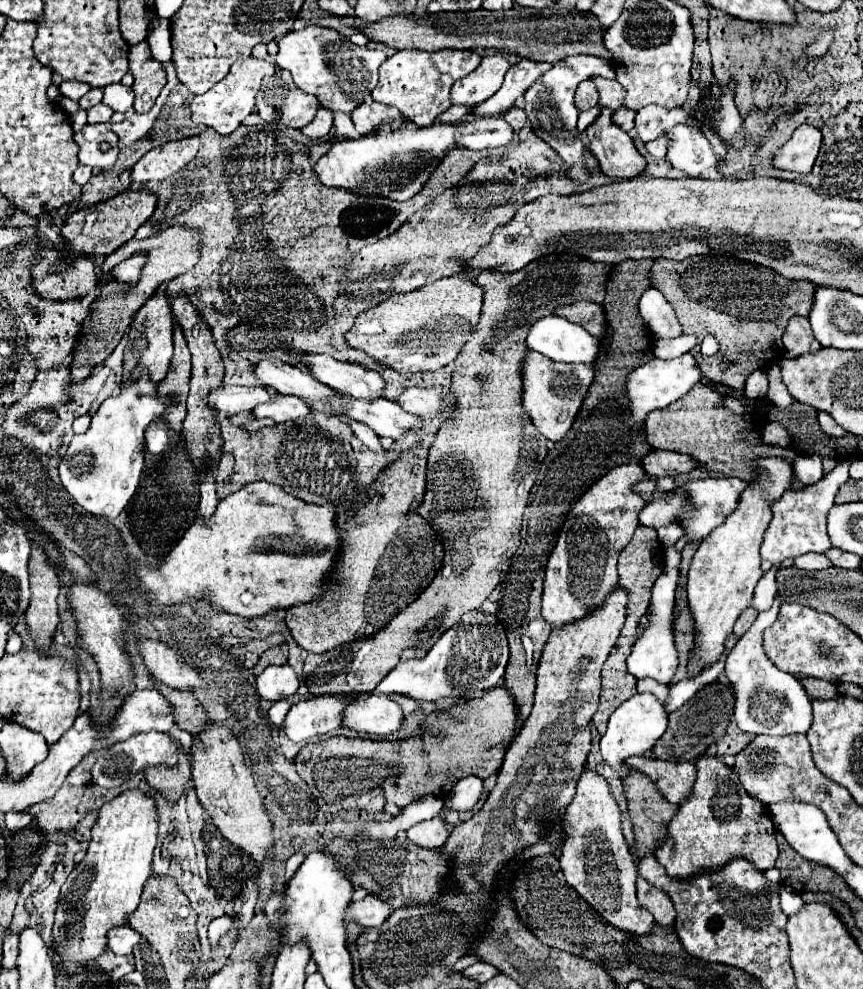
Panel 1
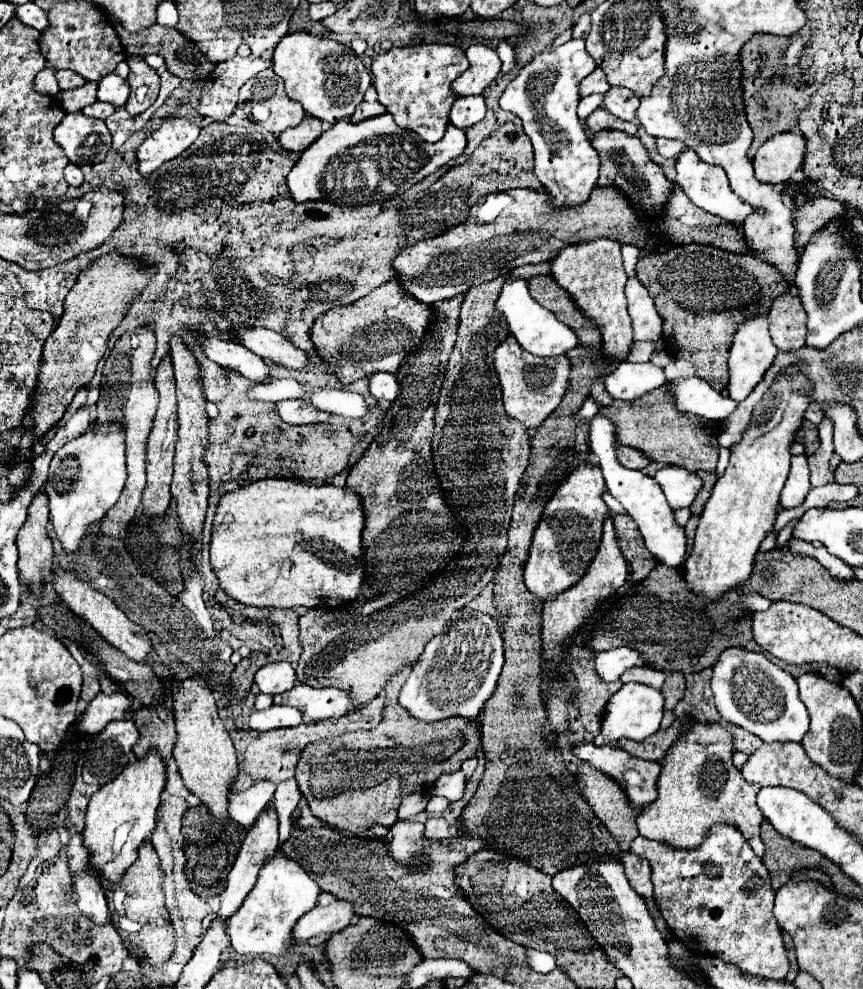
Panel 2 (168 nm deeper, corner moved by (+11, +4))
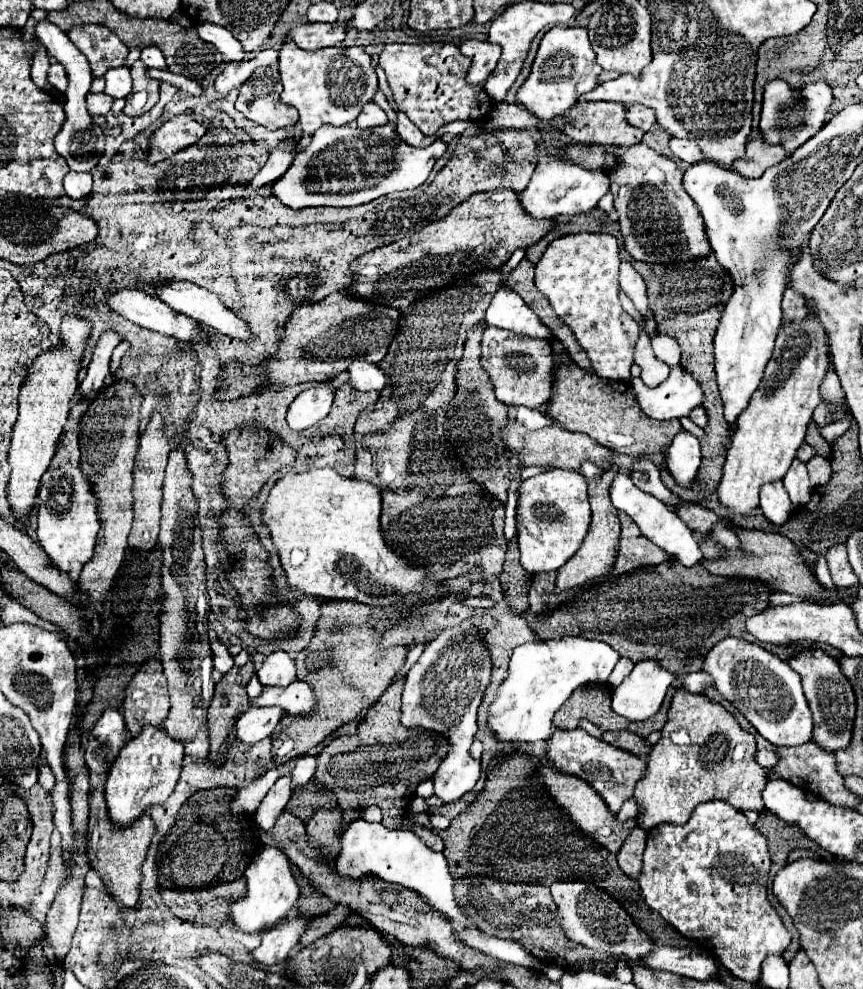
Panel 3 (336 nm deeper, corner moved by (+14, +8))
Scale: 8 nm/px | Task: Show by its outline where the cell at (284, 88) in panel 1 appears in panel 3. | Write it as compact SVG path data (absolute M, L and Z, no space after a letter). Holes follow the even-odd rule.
M257 67L257 71L253 71L243 83L235 101L235 109L267 129L293 127L299 119L297 109L281 103L279 95L281 79L277 67Z

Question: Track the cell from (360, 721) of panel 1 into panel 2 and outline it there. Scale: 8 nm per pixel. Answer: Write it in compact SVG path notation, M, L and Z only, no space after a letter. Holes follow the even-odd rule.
M296 685L290 691L274 695L274 705L290 705L314 721L328 721L346 715L350 695L336 687L314 689L308 685Z

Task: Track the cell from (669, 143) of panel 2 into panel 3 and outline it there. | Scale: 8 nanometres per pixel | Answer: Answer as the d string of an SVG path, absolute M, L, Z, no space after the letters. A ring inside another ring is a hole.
M671 137L669 139L669 149L673 151L673 155L685 163L697 163L705 157L701 157L701 151L697 151L697 145L695 143L689 143L685 139L677 139L677 137Z

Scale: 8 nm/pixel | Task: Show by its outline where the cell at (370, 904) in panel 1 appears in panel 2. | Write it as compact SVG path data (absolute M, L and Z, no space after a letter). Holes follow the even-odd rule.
M332 901L328 907L314 907L302 915L292 929L292 943L306 943L310 937L320 933L332 935L348 927L356 919L354 907L348 901Z

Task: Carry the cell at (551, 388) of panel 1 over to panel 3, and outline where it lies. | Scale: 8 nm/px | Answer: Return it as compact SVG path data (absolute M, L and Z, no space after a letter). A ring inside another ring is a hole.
M487 327L483 333L481 341L481 365L489 373L493 381L495 395L501 403L511 405L511 407L531 407L531 409L541 409L549 399L551 399L551 385L553 385L553 353L551 353L551 343L549 341L539 341L539 339L523 339L519 335L513 335L511 331L497 329L497 327Z

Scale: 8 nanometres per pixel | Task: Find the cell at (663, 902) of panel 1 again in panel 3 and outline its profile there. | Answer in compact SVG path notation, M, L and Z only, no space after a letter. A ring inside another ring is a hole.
M635 827L631 831L631 835L627 837L627 841L623 843L621 851L617 853L617 861L621 871L631 877L631 879L639 879L641 877L641 869L643 869L643 851L645 851L645 839L647 833L639 827Z

